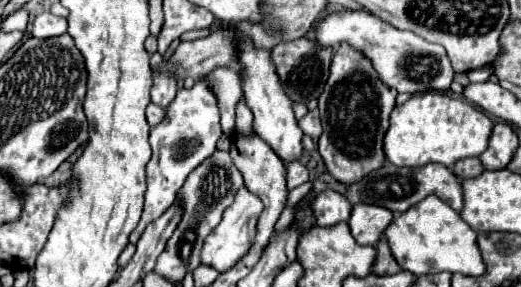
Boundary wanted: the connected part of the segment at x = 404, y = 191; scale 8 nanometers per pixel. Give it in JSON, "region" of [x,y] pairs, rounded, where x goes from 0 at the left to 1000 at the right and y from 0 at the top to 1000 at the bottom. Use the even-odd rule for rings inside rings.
{"region":[[[743,564],[735,585],[727,585],[727,599],[716,599],[712,613],[704,613],[704,627],[693,627],[689,641],[678,641],[674,655],[666,655],[666,690],[674,711],[685,711],[685,704],[727,711],[735,725],[747,725],[750,739],[777,739],[827,676],[843,683],[873,739],[889,732],[885,627],[862,585],[850,585],[850,571],[820,571],[812,585],[762,585]]]}

